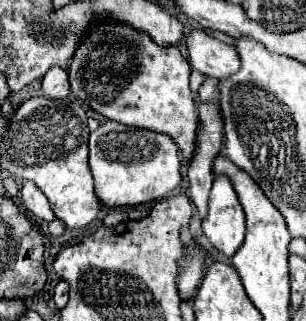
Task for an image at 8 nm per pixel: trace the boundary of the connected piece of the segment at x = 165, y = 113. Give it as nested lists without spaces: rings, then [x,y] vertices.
[[[109,17],[109,19],[101,19],[93,23],[89,31],[81,37],[67,73],[69,73],[71,93],[77,99],[81,99],[93,111],[97,111],[99,115],[107,119],[171,137],[179,147],[181,167],[189,167],[191,163],[189,159],[193,159],[195,143],[197,143],[199,113],[197,113],[197,105],[193,99],[193,91],[189,89],[191,67],[177,47],[159,47],[157,43],[153,43],[153,39],[145,31],[137,31],[131,25],[121,23],[115,17]]]

